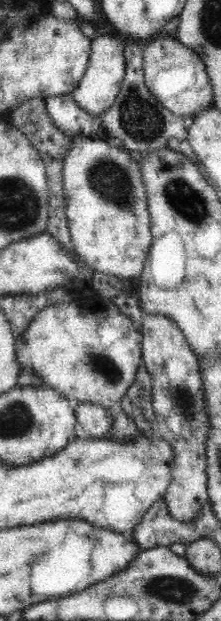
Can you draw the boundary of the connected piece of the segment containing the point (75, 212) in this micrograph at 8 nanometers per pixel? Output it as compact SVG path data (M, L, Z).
M75 135L63 158L63 195L65 213L76 255L105 275L132 280L142 275L150 250L152 233L147 194L139 163L125 149L109 146L101 138Z

